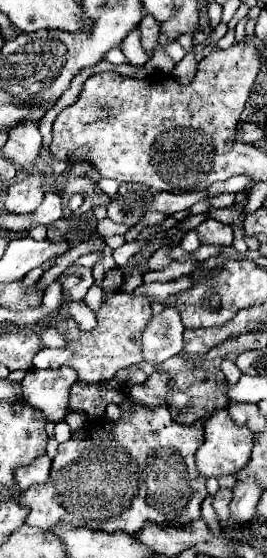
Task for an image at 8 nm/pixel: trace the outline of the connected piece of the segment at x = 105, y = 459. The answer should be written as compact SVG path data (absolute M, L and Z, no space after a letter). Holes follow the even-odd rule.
M125 400L121 408L123 416L119 422L105 418L87 420L85 426L73 432L65 444L59 444L49 480L45 484L27 488L19 496L19 504L29 510L25 524L47 530L55 524L67 522L93 530L133 534L139 532L147 522L179 526L201 516L201 502L205 500L207 490L205 476L201 476L195 466L195 452L203 444L203 430L173 422L167 406L147 408L143 404L135 404L133 400ZM55 480L61 480L61 492L57 490Z

